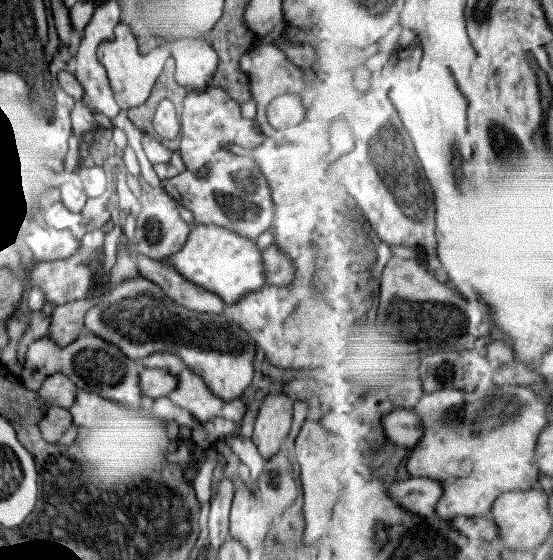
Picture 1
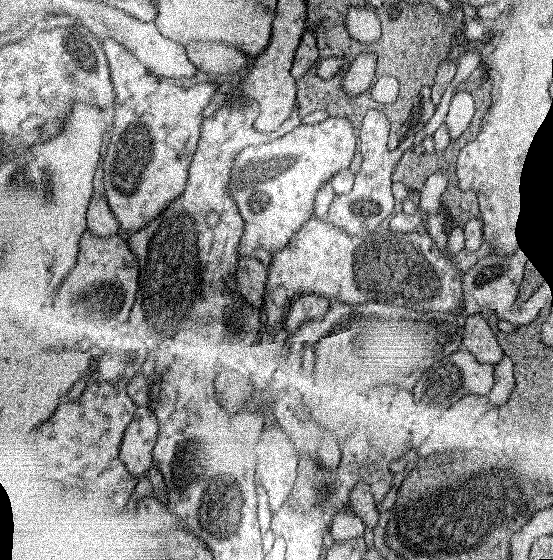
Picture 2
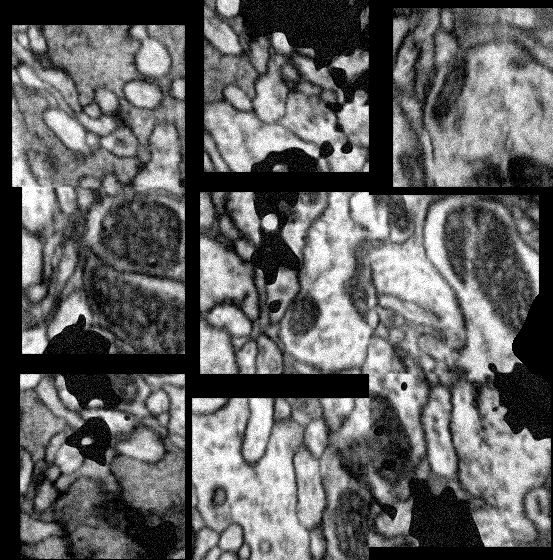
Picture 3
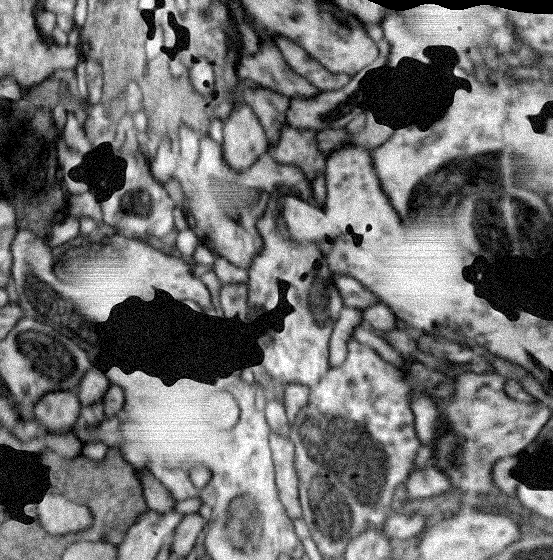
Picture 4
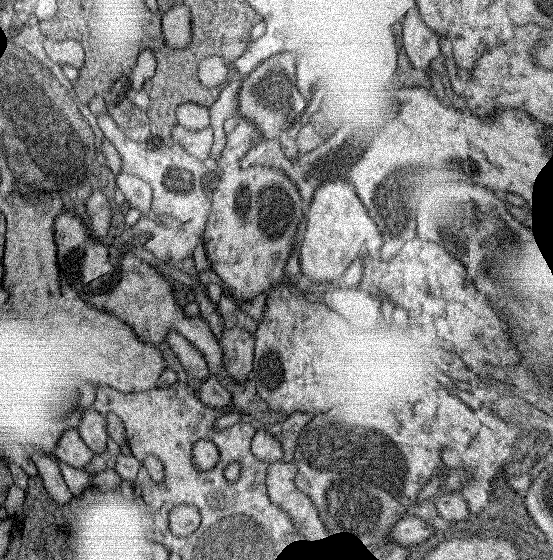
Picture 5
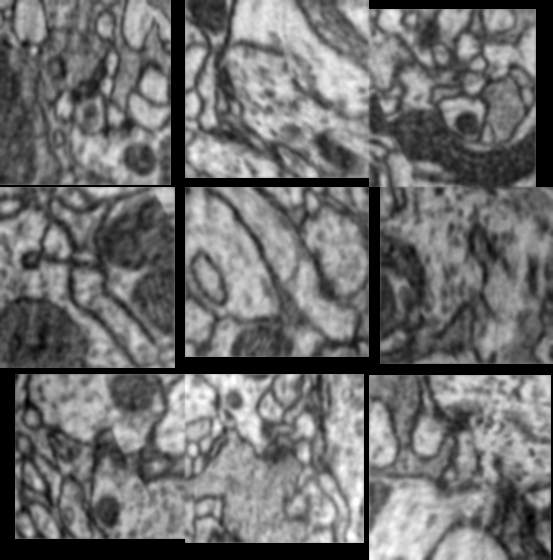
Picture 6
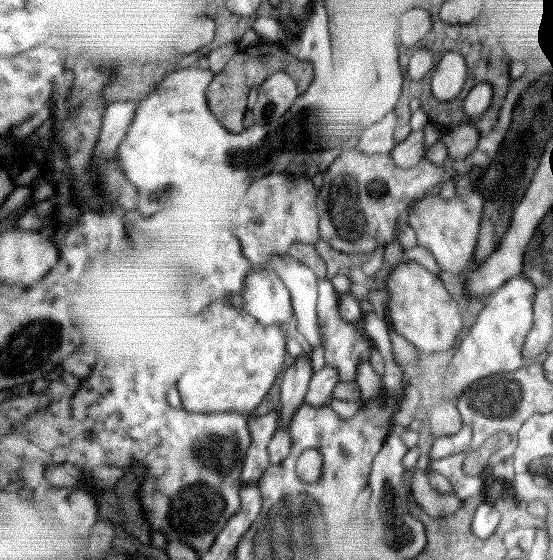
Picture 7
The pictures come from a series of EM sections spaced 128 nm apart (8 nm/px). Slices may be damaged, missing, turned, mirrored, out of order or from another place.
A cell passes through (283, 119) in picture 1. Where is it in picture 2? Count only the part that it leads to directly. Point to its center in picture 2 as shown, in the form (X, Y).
(269, 85)

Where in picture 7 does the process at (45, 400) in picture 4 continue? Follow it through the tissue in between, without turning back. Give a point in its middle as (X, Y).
(446, 446)

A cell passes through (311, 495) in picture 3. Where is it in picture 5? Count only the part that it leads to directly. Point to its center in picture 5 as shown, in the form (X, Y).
(279, 477)

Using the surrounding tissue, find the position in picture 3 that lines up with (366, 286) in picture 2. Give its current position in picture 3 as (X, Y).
(173, 258)

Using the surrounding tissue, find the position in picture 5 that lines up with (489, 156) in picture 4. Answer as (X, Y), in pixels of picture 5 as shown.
(451, 154)

